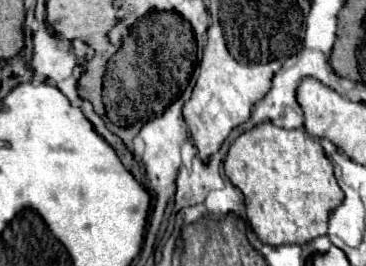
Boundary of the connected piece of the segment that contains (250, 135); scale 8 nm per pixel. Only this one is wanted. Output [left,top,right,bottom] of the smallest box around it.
[224,122,344,246]

